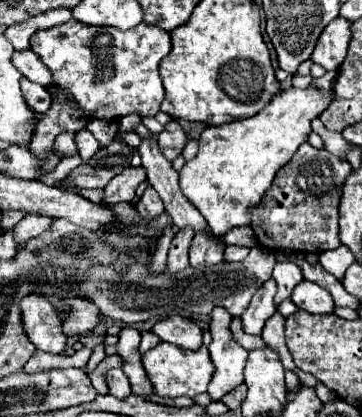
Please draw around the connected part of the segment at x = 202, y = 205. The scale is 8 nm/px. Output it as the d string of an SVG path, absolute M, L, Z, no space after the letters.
M328 71L324 77L314 79L314 87L310 87L306 91L288 87L282 93L278 93L278 97L274 97L274 101L270 101L270 105L266 105L266 109L262 109L254 117L236 119L232 123L218 125L218 127L206 127L202 131L200 151L194 159L184 163L184 167L180 169L178 183L180 183L184 197L204 215L204 219L208 221L214 235L222 237L230 229L250 225L250 215L252 215L250 209L256 207L258 201L262 199L262 195L268 191L278 169L284 167L290 161L290 157L296 153L296 149L306 141L306 135L312 131L310 121L314 117L318 117L330 105L332 97L334 97L332 95L334 77L336 77L336 71Z

